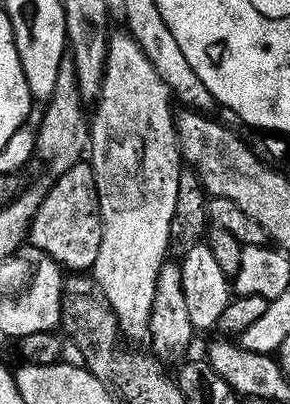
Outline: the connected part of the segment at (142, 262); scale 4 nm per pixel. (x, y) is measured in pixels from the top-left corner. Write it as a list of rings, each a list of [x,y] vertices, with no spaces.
[[[128,33],[122,35],[114,34],[109,41],[109,52],[107,53],[107,61],[105,62],[105,80],[103,81],[103,89],[101,90],[101,98],[96,100],[97,116],[92,116],[92,142],[91,142],[91,166],[95,173],[95,185],[99,193],[99,201],[101,202],[101,220],[103,221],[103,245],[99,245],[99,261],[95,261],[91,272],[91,278],[95,284],[96,290],[102,299],[108,303],[109,308],[115,313],[115,317],[121,326],[121,334],[126,340],[149,339],[149,326],[151,325],[151,313],[155,305],[155,289],[159,285],[159,273],[163,269],[163,265],[170,258],[169,247],[171,248],[171,221],[175,217],[175,209],[179,201],[179,177],[183,170],[183,160],[181,157],[181,142],[177,139],[177,115],[175,108],[175,96],[173,90],[163,81],[163,77],[159,77],[159,73],[155,69],[155,65],[151,65],[151,61],[147,57],[147,53],[143,53],[143,49],[137,44],[136,39]]]

